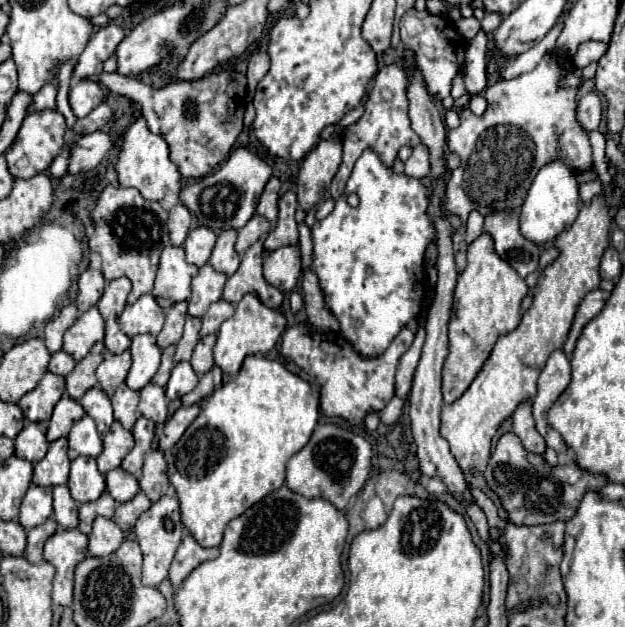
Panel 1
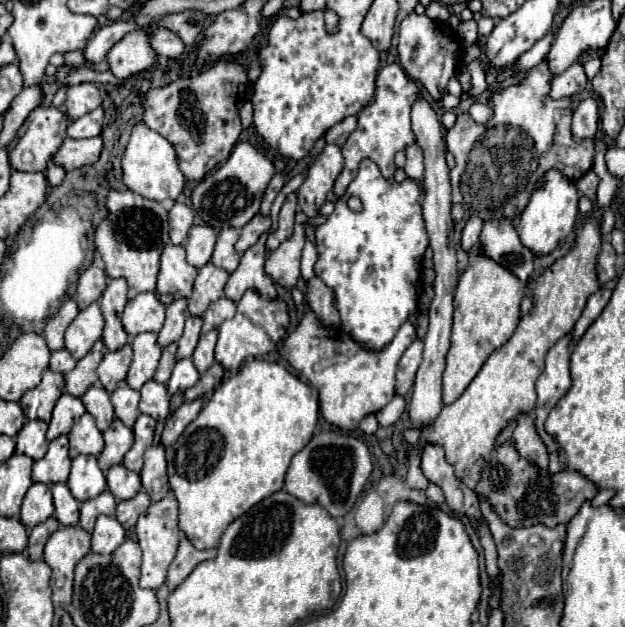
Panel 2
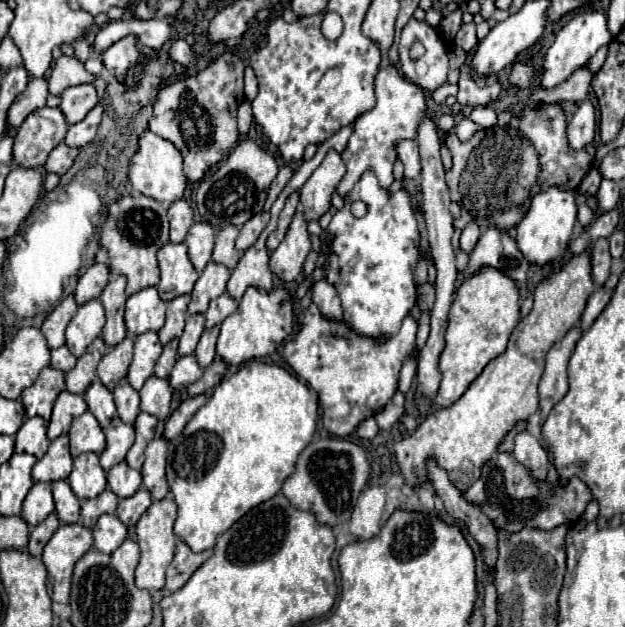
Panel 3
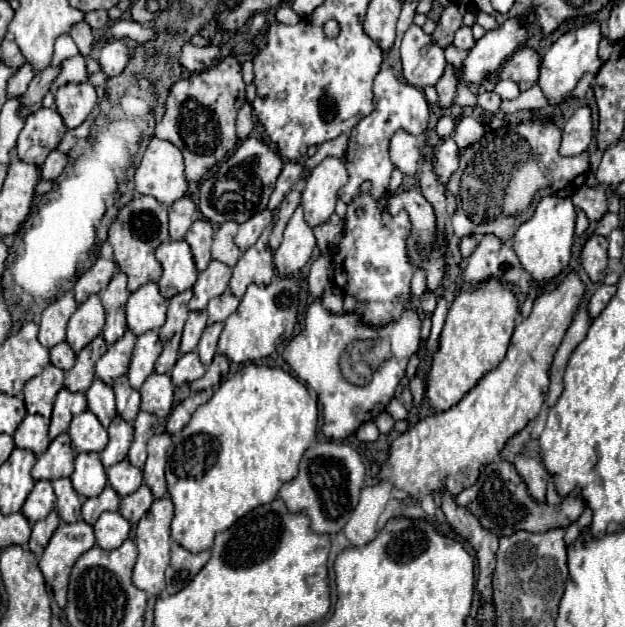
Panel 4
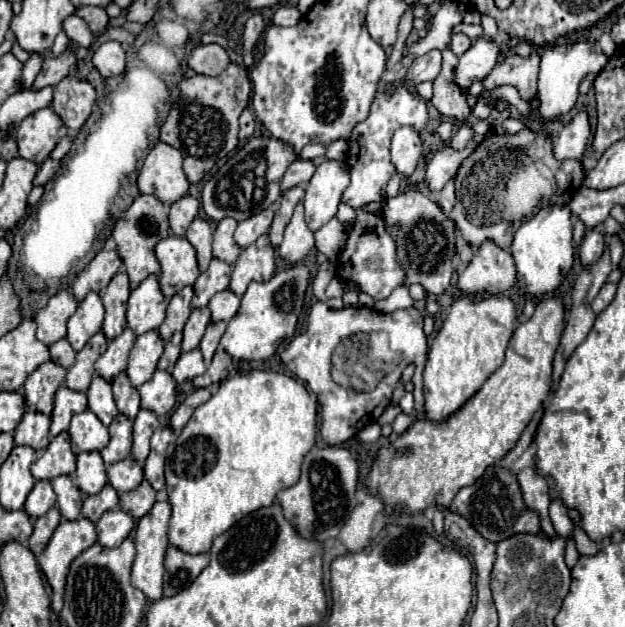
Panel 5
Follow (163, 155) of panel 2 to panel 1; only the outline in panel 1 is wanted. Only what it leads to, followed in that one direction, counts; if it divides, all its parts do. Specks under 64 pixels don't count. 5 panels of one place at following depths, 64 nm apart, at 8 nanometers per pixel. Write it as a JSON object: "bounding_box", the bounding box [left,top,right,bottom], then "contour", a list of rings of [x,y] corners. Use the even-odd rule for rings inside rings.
{"bounding_box":[116,116,182,202],"contour":[[[138,116],[134,120],[134,124],[130,124],[128,130],[124,132],[116,172],[118,172],[120,186],[136,188],[146,200],[158,200],[160,202],[166,196],[166,192],[176,192],[178,194],[180,188],[182,188],[180,186],[180,172],[178,172],[176,164],[170,160],[168,144],[164,142],[162,136],[152,134],[148,130],[146,120],[142,116]]]}

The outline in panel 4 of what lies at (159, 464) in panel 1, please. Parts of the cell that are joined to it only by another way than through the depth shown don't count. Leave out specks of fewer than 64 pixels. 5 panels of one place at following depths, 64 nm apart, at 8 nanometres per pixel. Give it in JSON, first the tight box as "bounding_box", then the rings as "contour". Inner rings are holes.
{"bounding_box":[144,432,170,498],"contour":[[[166,432],[152,436],[148,442],[148,460],[144,464],[144,484],[152,490],[154,498],[162,498],[166,490],[164,466],[166,466],[166,450],[170,446],[170,436]]]}

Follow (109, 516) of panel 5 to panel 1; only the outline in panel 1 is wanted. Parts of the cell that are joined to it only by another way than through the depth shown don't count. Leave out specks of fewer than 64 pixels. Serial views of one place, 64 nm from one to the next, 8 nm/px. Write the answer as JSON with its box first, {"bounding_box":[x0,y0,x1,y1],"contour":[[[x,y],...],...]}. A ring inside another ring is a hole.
{"bounding_box":[88,516,124,556],"contour":[[[98,516],[92,524],[92,532],[88,534],[90,542],[88,542],[88,554],[90,556],[108,556],[114,550],[118,550],[118,546],[122,544],[124,536],[122,530],[116,526],[114,520],[110,518],[102,518]]]}

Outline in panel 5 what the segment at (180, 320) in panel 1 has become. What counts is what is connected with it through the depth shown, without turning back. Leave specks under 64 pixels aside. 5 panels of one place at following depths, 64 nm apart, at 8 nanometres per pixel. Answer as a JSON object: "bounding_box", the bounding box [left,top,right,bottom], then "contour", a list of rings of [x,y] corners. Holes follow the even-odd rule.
{"bounding_box":[158,286,194,340],"contour":[[[186,286],[184,290],[180,290],[176,296],[172,296],[170,304],[168,304],[168,312],[166,312],[166,320],[164,324],[158,328],[162,340],[170,340],[174,332],[182,330],[188,316],[190,316],[190,300],[192,300],[194,292],[192,286]]]}

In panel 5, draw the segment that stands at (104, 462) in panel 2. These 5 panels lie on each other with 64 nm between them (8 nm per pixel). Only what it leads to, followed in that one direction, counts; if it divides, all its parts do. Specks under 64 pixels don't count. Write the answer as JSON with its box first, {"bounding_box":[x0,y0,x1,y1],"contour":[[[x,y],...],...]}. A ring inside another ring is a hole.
{"bounding_box":[100,414,132,466],"contour":[[[118,414],[108,428],[110,428],[110,442],[100,452],[106,466],[128,458],[132,448],[132,422],[126,416]]]}

